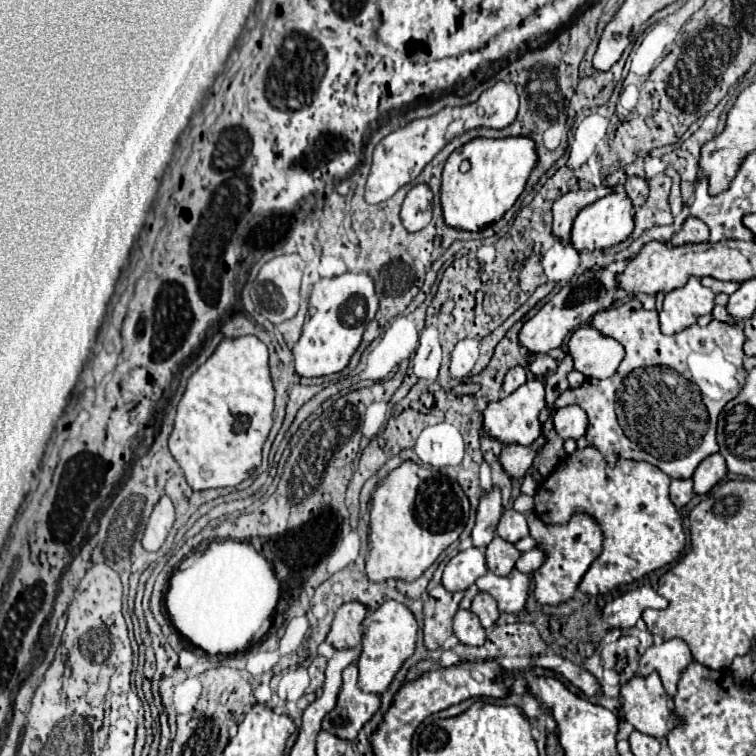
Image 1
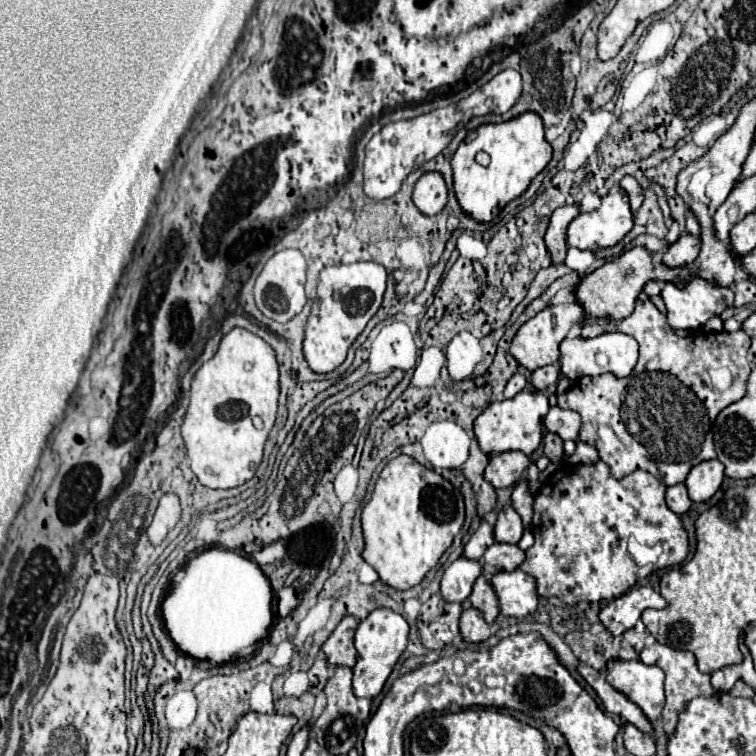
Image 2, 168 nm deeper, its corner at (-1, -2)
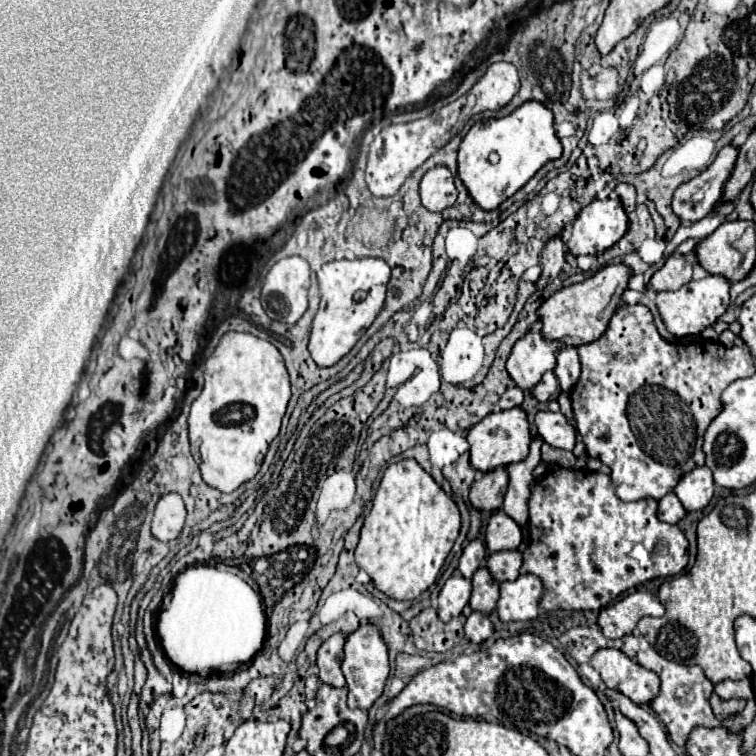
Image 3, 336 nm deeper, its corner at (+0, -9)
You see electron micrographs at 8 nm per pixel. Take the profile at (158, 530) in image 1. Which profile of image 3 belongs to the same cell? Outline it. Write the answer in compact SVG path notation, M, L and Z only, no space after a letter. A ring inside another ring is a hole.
M166 493L156 503L152 519L152 535L160 541L178 539L186 521L186 507L178 493Z

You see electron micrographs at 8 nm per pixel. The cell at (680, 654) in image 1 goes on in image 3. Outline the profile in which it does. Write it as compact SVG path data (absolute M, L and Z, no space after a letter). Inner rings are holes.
M648 649L648 651L640 651L636 655L636 661L654 671L658 677L660 677L660 691L658 695L650 701L650 707L654 709L654 713L662 719L662 723L666 725L668 729L668 735L670 739L684 747L688 743L688 735L692 729L696 727L706 727L706 729L712 729L712 727L718 727L718 719L714 717L712 709L710 709L710 695L714 691L714 685L712 681L706 679L704 671L698 667L698 665L692 665L692 667L684 667L680 663L674 663L674 661L668 661L664 657L660 657L654 649Z

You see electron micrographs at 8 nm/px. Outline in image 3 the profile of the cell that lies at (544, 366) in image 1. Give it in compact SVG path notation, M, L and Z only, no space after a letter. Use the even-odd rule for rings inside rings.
M546 371L540 379L540 383L532 389L532 395L538 399L538 401L550 401L554 399L556 395L560 393L560 385L558 385L558 379L552 371Z

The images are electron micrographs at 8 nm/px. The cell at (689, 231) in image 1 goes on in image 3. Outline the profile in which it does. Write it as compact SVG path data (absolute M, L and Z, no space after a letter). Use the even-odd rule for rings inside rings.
M668 257L666 263L648 281L646 291L650 293L676 291L690 279L692 279L692 265L684 257Z

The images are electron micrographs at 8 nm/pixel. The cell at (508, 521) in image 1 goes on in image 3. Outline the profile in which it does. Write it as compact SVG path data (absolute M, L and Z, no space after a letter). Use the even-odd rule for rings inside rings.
M496 511L490 517L488 529L486 529L486 547L490 553L500 549L518 549L522 541L520 527L516 521L512 521L504 511Z

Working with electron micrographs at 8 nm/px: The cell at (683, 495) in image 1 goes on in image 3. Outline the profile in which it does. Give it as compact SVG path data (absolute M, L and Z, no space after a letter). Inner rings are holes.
M668 493L658 501L658 519L660 521L678 523L684 515L686 515L686 511L674 493Z

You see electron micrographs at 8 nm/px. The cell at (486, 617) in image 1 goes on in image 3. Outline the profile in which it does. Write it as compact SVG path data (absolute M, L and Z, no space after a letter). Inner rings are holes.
M480 567L472 577L470 607L478 613L490 613L498 601L498 581L490 575L486 567Z

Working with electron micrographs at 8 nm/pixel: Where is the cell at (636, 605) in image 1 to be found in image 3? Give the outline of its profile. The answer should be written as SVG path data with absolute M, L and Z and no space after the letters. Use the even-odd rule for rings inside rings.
M634 591L618 599L616 603L604 607L598 617L598 625L608 639L620 639L636 627L642 617L662 617L664 607L658 597L642 591Z

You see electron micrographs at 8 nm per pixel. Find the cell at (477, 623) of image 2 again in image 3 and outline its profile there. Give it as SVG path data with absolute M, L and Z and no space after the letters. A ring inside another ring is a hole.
M472 611L472 615L466 619L464 631L466 631L466 637L472 643L482 643L482 641L486 641L492 635L494 627L492 627L492 621L490 621L488 615Z

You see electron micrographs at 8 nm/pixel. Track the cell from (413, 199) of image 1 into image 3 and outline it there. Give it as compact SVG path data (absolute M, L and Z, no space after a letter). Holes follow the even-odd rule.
M444 165L432 167L422 177L420 197L422 197L422 205L434 213L444 211L446 207L452 207L456 203L458 191L456 191L454 177L452 177L450 169Z

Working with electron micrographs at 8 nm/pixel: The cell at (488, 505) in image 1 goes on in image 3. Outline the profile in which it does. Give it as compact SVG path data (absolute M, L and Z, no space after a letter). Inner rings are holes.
M478 539L470 541L470 543L464 547L464 553L462 553L460 563L458 563L458 571L462 573L462 577L472 579L472 575L476 573L476 569L484 565L484 557L486 557L484 545L482 545Z

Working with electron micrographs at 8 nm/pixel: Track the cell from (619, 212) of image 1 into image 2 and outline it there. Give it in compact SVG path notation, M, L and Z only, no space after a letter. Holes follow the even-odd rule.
M623 190L607 194L601 208L593 212L581 212L567 230L567 246L579 250L609 248L623 240L623 236L633 228L633 212L629 208L629 198Z

